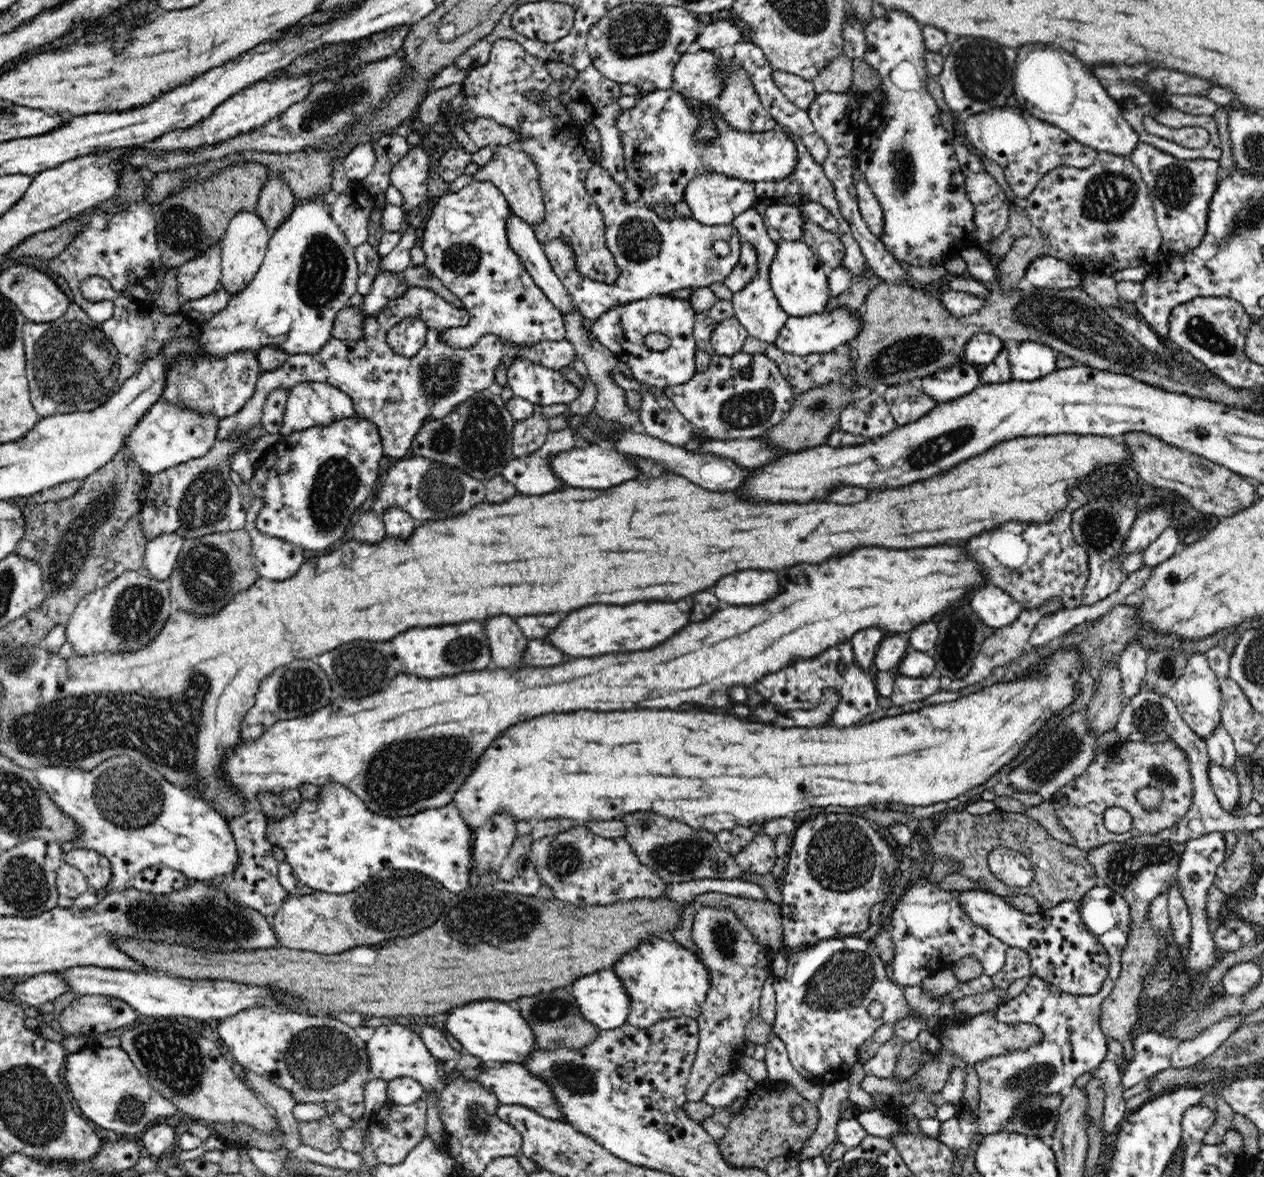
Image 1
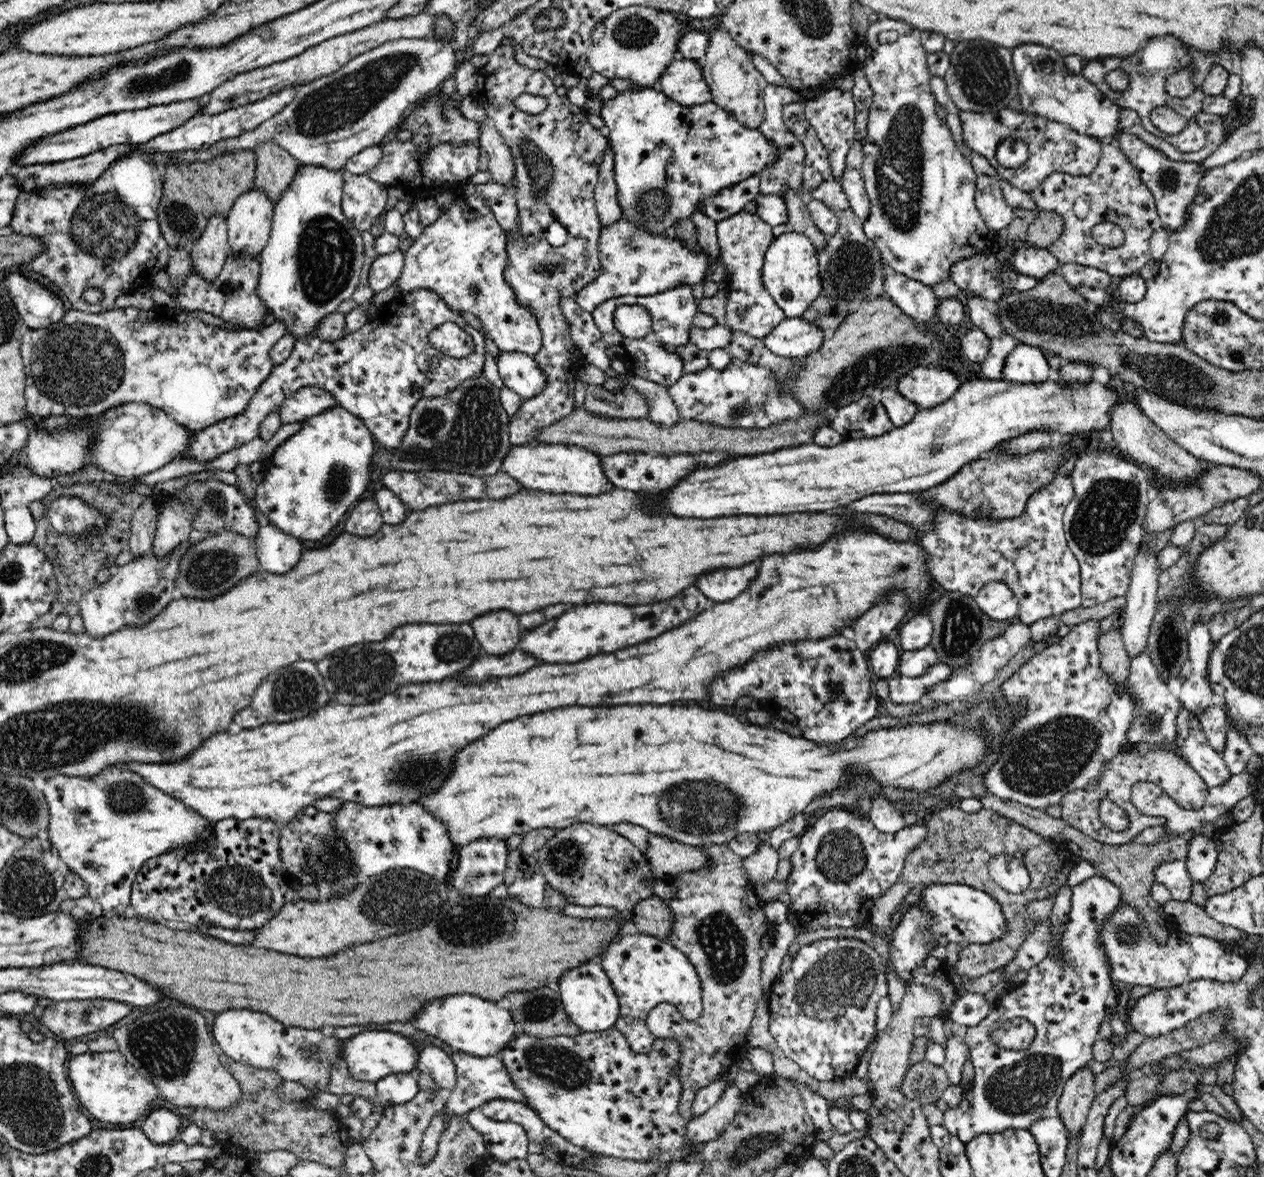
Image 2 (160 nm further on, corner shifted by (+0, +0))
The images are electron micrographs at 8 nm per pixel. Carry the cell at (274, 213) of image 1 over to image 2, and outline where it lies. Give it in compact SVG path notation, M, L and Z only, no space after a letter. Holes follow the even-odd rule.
M262 142L256 145L255 188L260 189L274 201L291 185L300 162L280 145Z

